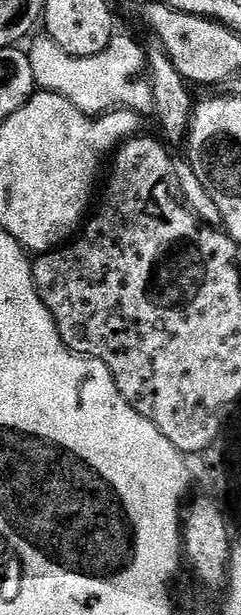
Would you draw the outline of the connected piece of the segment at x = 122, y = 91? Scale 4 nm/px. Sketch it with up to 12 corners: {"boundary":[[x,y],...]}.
{"boundary":[[116,35],[73,57],[51,37],[28,52],[41,92],[90,117],[153,114],[147,50]]}

